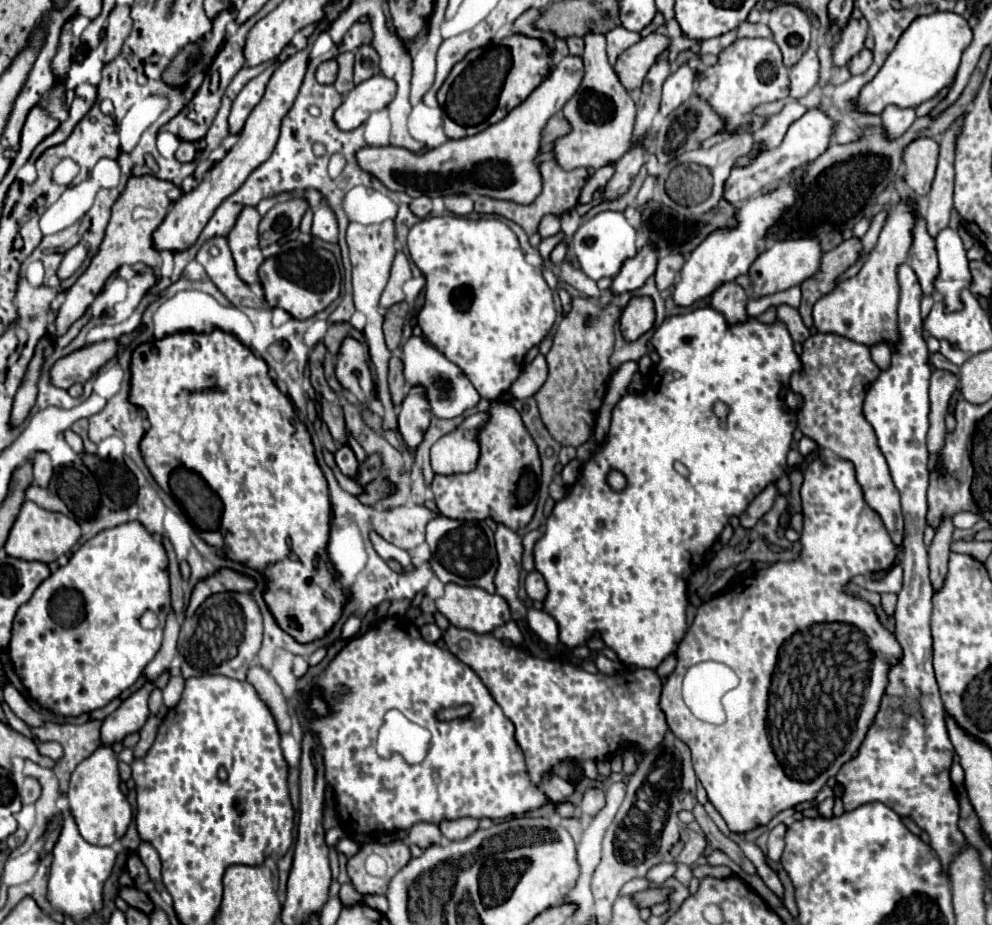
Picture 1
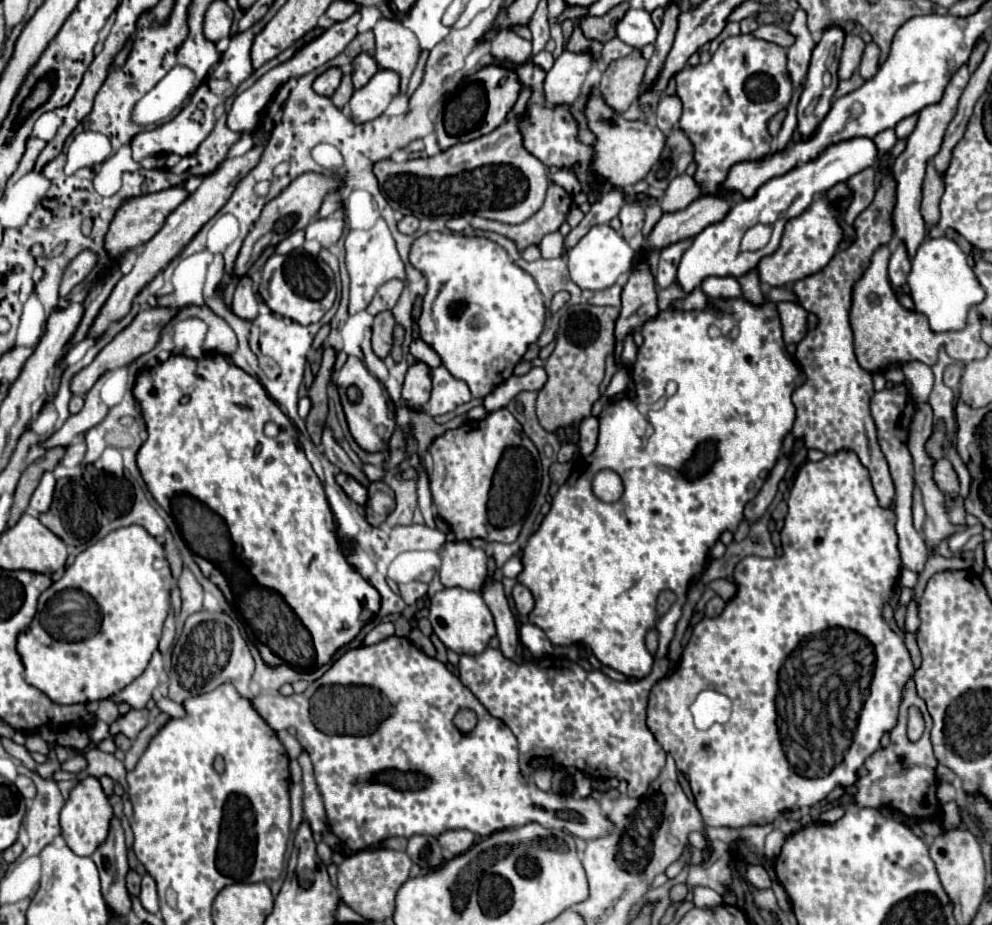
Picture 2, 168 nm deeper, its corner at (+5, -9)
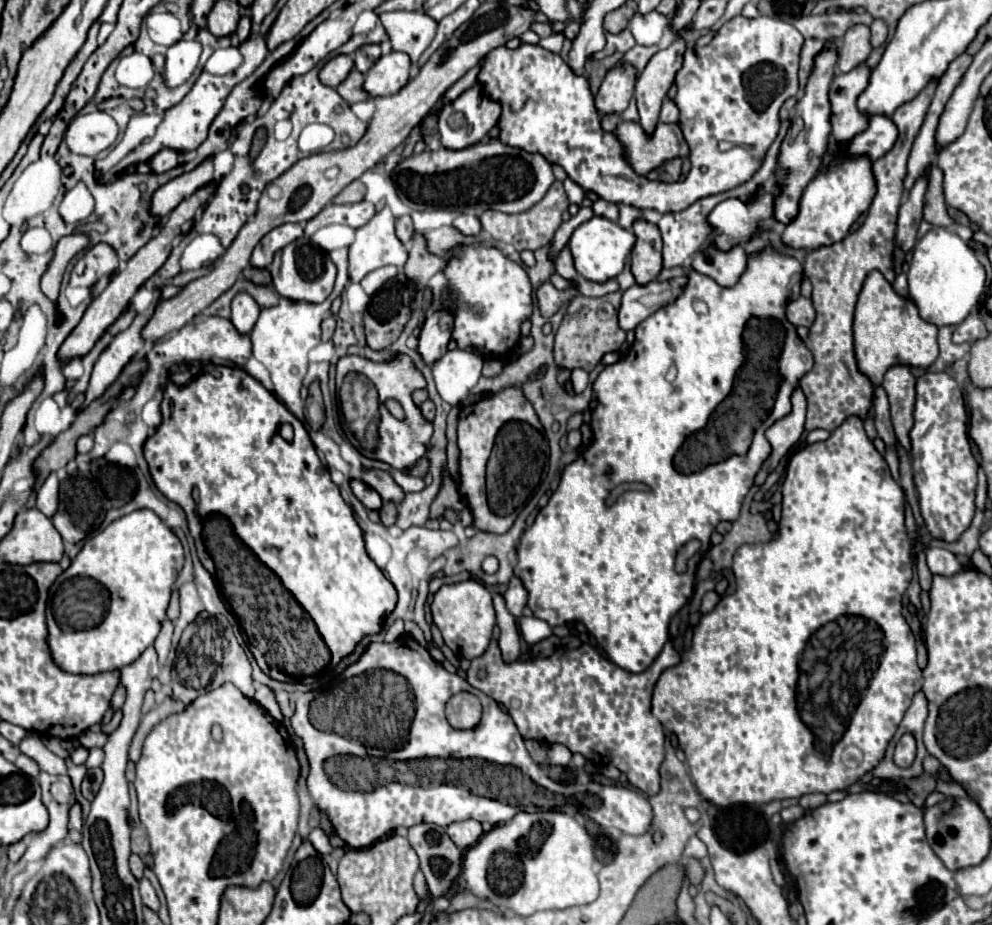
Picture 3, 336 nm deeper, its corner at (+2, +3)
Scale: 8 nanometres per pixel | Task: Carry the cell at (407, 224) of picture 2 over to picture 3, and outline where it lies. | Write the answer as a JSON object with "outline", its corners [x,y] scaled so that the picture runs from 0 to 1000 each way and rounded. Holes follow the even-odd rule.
{"outline":[[[405,234],[399,238],[399,255],[405,264],[411,264],[413,257],[415,257],[415,251],[417,251],[417,244],[415,244],[415,236],[413,234]]]}

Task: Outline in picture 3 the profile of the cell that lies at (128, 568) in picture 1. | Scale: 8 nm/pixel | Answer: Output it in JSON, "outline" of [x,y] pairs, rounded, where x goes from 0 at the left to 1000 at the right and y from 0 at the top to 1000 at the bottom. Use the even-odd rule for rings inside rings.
{"outline":[[[135,551],[115,562],[105,575],[89,584],[81,599],[73,605],[71,614],[63,618],[50,638],[52,664],[56,677],[60,679],[48,681],[48,694],[56,718],[73,729],[99,729],[119,724],[135,716],[143,703],[155,696],[161,677],[167,670],[173,631],[177,629],[183,610],[183,586],[153,551]]]}

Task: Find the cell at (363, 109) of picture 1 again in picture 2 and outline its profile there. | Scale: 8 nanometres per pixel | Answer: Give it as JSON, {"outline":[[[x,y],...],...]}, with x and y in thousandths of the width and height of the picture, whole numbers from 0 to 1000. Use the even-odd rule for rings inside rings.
{"outline":[[[382,76],[366,95],[358,97],[352,115],[354,130],[358,134],[368,134],[378,130],[388,121],[396,104],[402,99],[402,82],[394,76]]]}

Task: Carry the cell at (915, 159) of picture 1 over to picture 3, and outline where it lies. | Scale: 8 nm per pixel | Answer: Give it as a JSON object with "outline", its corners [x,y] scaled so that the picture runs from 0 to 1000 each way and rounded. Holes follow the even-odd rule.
{"outline":[[[944,177],[938,182],[935,205],[931,214],[931,238],[938,240],[940,244],[952,244],[952,246],[962,242],[962,238],[954,229],[954,218],[950,208],[950,184]]]}

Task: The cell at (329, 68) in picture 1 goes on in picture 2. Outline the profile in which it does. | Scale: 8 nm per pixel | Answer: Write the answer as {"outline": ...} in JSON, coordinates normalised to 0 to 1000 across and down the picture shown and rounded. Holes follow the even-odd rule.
{"outline":[[[332,74],[328,76],[324,82],[320,82],[320,86],[316,89],[316,97],[320,102],[326,102],[326,104],[334,104],[338,99],[338,95],[342,93],[344,89],[344,76],[342,74]]]}

